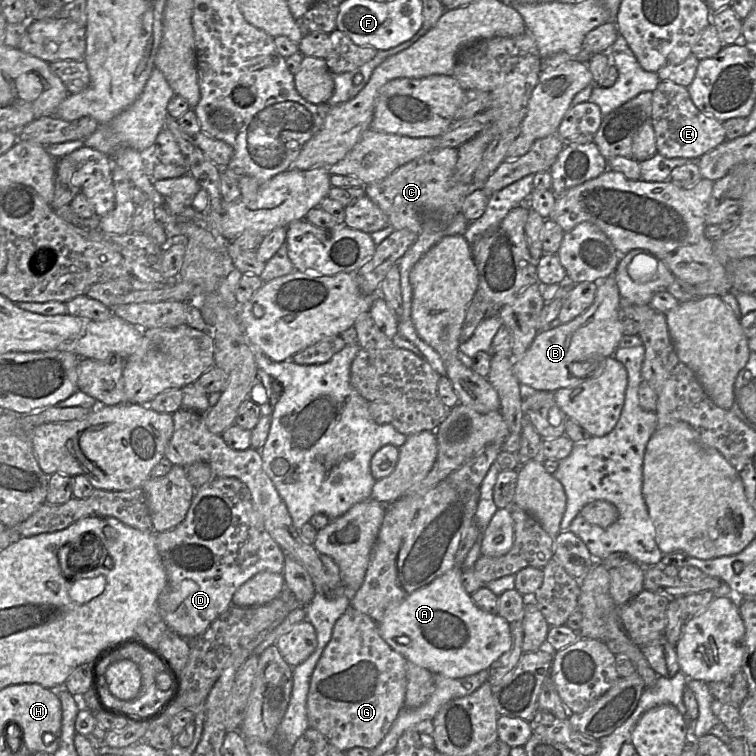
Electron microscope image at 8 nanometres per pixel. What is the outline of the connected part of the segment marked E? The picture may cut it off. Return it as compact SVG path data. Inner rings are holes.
M660 81L652 92L651 123L657 153L670 159L698 160L726 141L723 122L701 112L692 102L687 88L672 81Z

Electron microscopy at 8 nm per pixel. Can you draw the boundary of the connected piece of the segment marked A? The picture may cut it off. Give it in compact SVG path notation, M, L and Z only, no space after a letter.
M476 524L470 526L462 535L455 566L410 594L377 623L380 636L393 650L434 675L448 678L474 675L489 669L512 645L512 625L500 615L478 608L461 583L463 562L479 538L480 528Z

